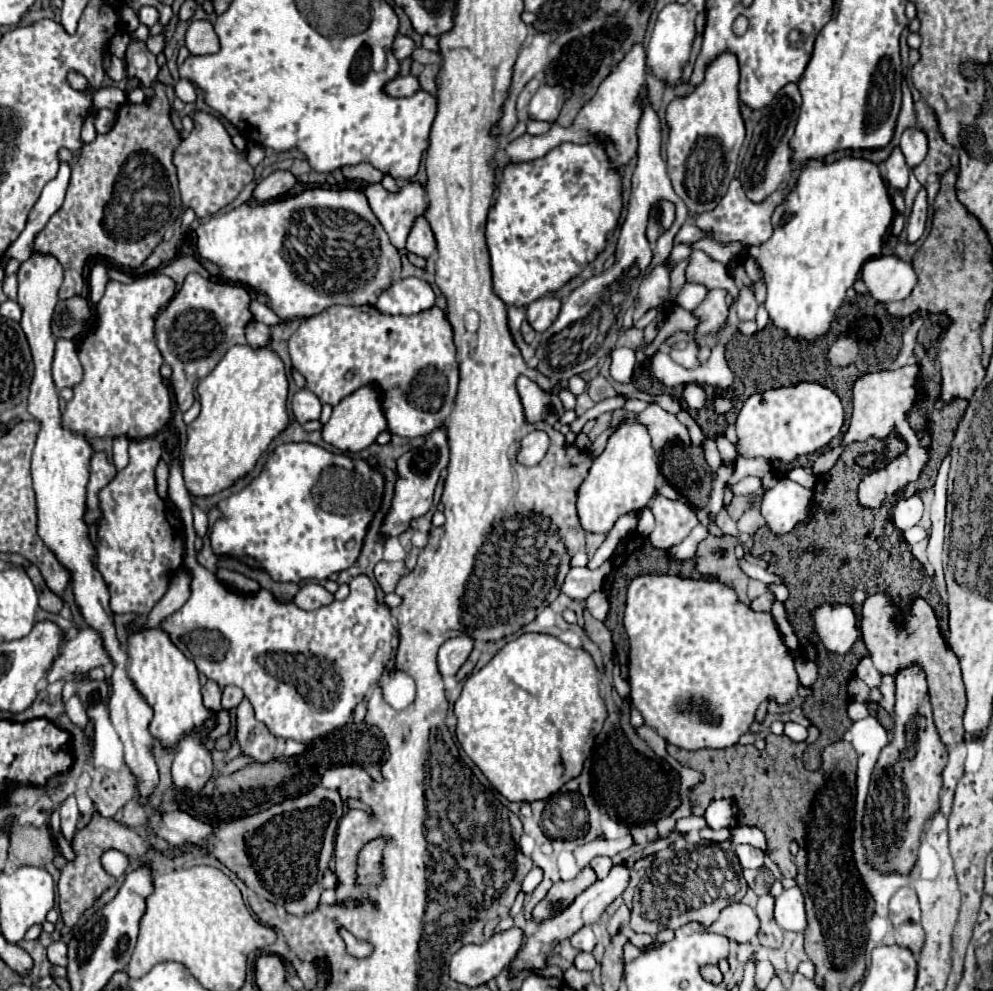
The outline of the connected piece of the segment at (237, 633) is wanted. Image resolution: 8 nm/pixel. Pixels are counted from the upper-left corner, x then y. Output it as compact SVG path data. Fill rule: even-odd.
M180 458L170 460L168 496L180 510L180 518L186 532L186 556L184 566L192 572L192 594L186 604L172 616L162 620L160 628L170 634L174 644L192 660L206 678L218 682L220 686L240 686L244 696L254 706L256 718L268 726L276 738L292 738L296 742L312 742L334 728L344 726L356 708L368 696L368 690L378 684L392 656L392 614L386 606L376 602L374 584L368 576L356 576L350 582L350 596L342 602L332 602L318 610L300 610L294 602L278 602L270 590L260 590L258 594L238 594L228 590L216 574L208 572L196 562L194 550L194 528L192 528L192 498L186 492Z

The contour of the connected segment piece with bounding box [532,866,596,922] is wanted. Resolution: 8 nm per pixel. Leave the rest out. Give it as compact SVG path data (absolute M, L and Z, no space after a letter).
M586 866L574 880L568 880L568 882L556 882L544 900L540 900L534 910L532 910L532 918L536 922L542 922L542 920L548 920L556 914L560 914L562 910L566 910L574 898L584 892L590 884L596 882L596 874L590 866Z

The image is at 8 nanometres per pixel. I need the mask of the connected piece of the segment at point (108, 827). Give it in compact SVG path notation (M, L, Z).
M94 812L90 822L76 832L76 838L72 842L72 848L74 848L74 862L66 864L62 868L62 876L58 880L58 892L60 892L60 912L62 912L62 920L64 920L64 930L66 932L72 932L74 924L80 920L80 916L88 910L88 908L94 908L98 898L116 884L116 878L110 876L102 864L100 864L100 856L114 848L114 850L120 850L124 852L128 858L140 858L142 854L146 854L148 850L148 844L144 838L140 838L132 828L116 822L114 818L106 818L102 816L100 812Z

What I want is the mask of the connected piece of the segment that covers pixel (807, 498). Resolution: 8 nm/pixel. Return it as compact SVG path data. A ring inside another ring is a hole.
M782 478L776 488L762 498L762 516L768 524L776 524L776 534L790 532L802 522L812 506L812 490L798 482Z

